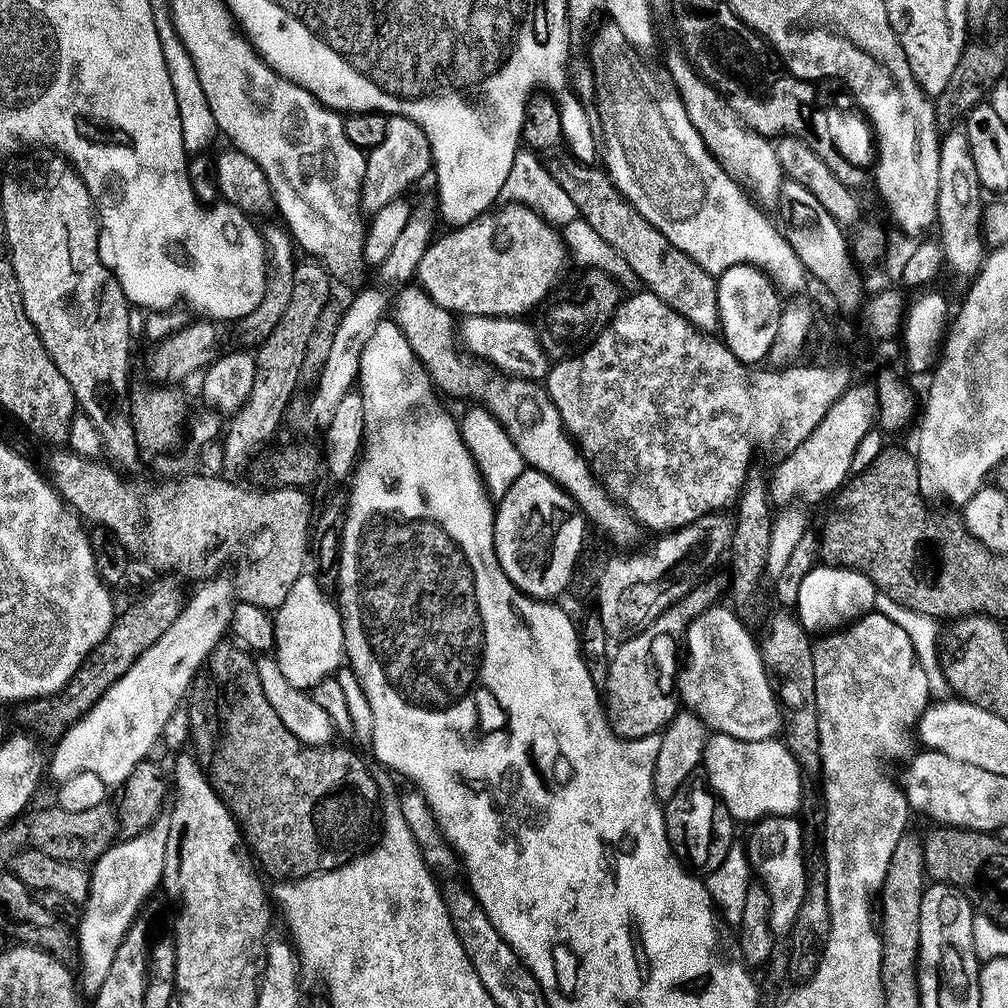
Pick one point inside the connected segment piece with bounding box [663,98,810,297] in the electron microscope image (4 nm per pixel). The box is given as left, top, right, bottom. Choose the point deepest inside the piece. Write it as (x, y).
(732, 230)

